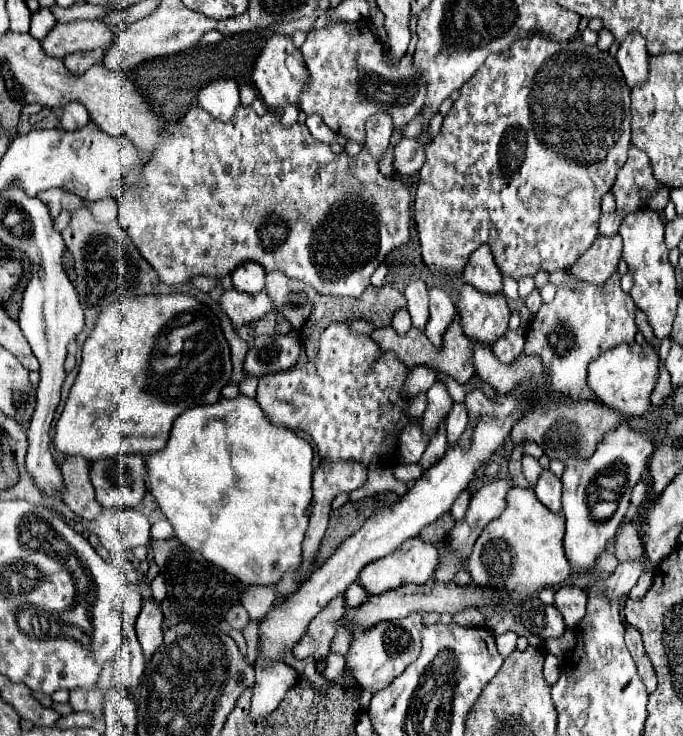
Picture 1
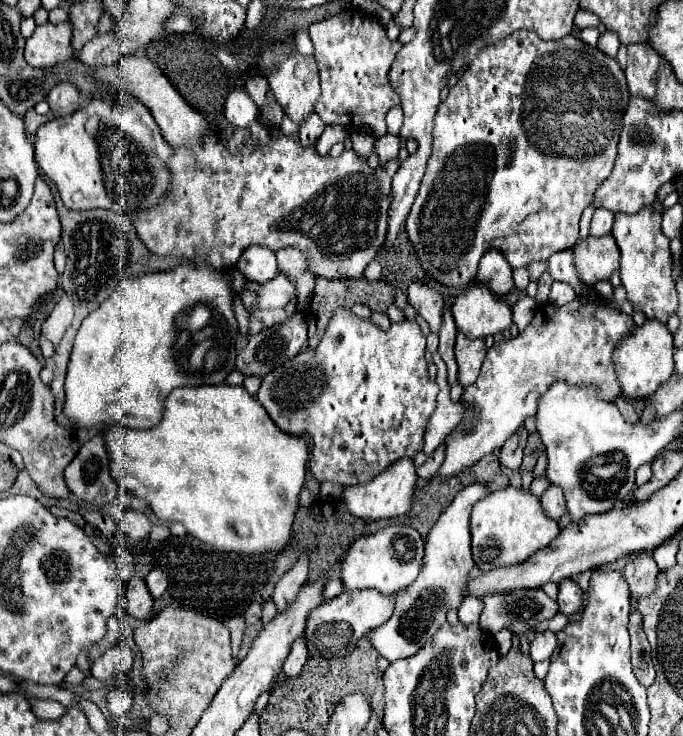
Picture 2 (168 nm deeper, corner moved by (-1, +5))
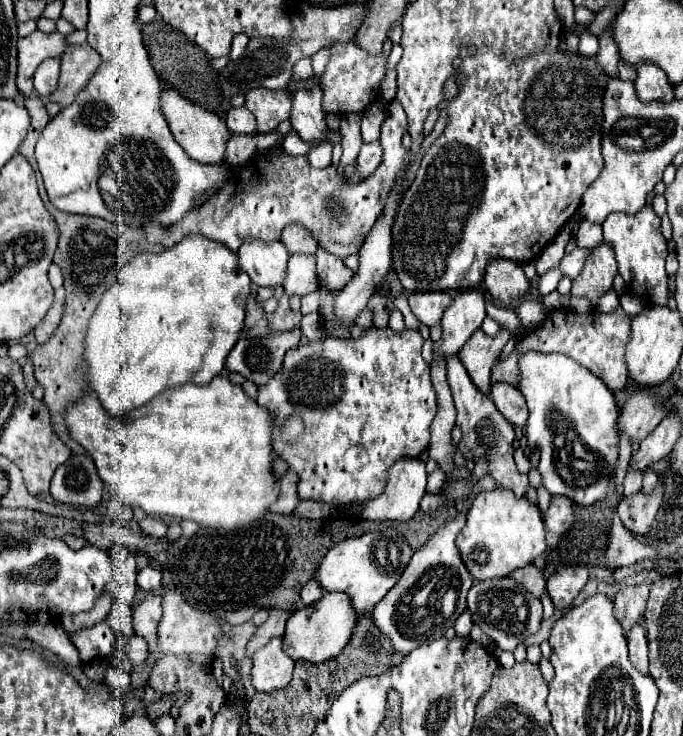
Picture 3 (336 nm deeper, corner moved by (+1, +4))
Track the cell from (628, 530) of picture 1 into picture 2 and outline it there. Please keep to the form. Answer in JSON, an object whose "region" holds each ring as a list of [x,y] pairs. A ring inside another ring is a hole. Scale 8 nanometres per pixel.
{"region":[[[649,552],[637,554],[623,568],[623,574],[629,580],[631,596],[633,598],[639,598],[639,596],[647,596],[649,592],[653,592],[657,572],[659,572],[659,568],[657,568],[657,564],[655,564],[655,560],[653,560],[653,556]]]}

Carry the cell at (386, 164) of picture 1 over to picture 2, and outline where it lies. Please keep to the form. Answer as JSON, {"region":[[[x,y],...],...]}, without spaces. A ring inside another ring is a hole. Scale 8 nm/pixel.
{"region":[[[345,10],[331,18],[315,22],[309,26],[309,36],[315,46],[315,60],[319,64],[319,76],[321,76],[321,96],[315,104],[315,112],[319,114],[319,118],[325,124],[339,124],[347,132],[371,132],[375,138],[385,136],[387,112],[395,106],[401,106],[401,96],[389,82],[389,70],[403,44],[399,40],[391,42],[383,26],[379,24],[379,18],[361,10],[353,10],[353,12]]]}

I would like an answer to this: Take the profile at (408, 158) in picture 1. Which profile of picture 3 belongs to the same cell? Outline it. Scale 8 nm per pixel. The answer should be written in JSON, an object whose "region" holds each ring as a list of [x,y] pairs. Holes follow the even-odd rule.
{"region":[[[379,141],[365,143],[365,145],[361,145],[361,151],[359,151],[357,159],[355,159],[355,169],[357,169],[357,173],[361,177],[369,177],[377,169],[379,161],[381,161]]]}

